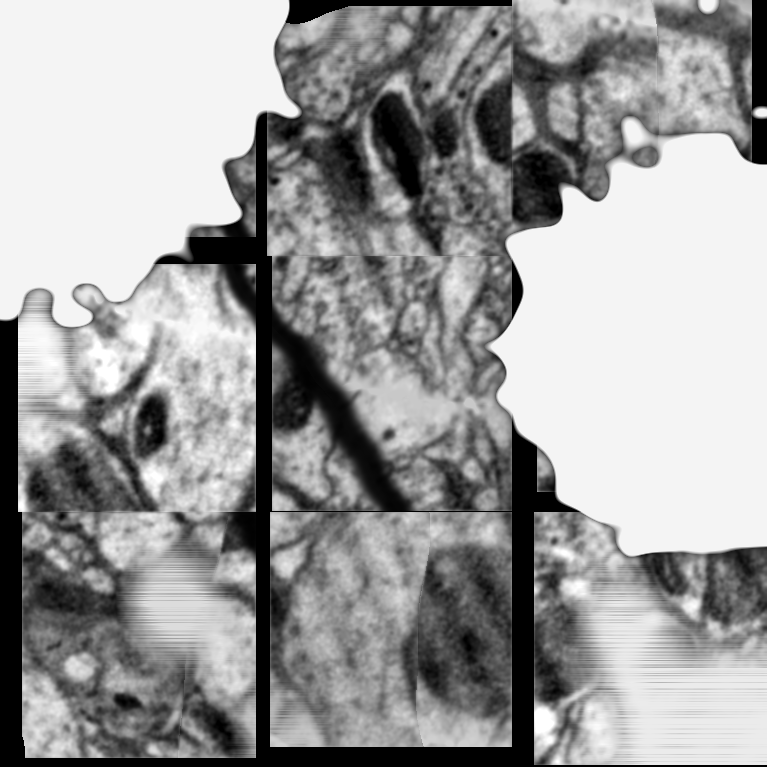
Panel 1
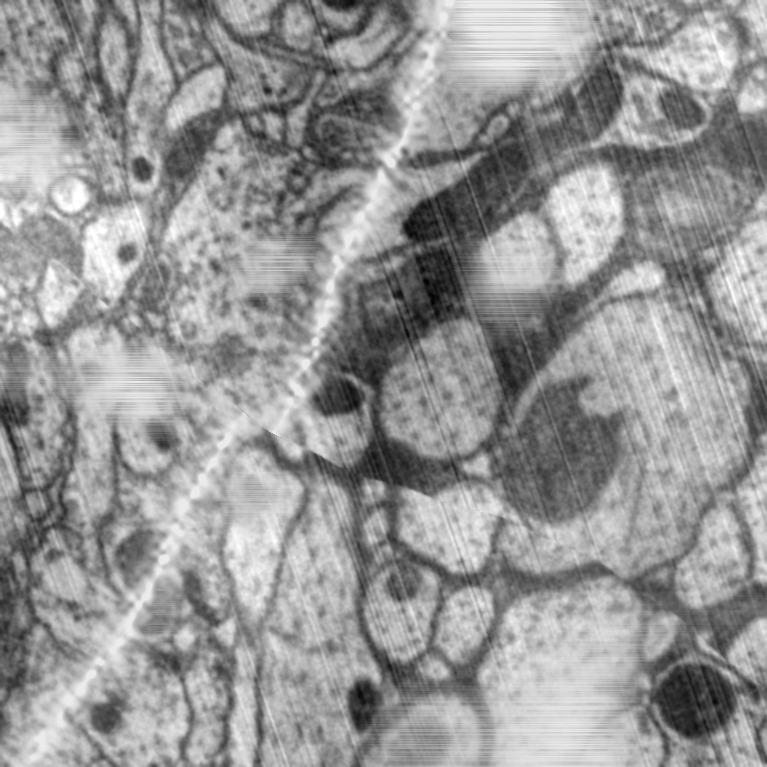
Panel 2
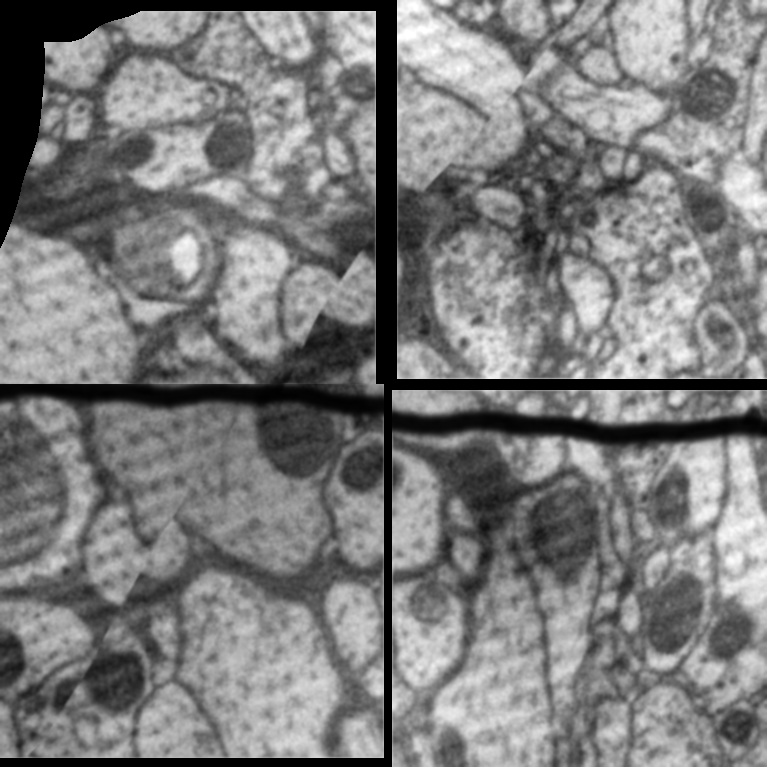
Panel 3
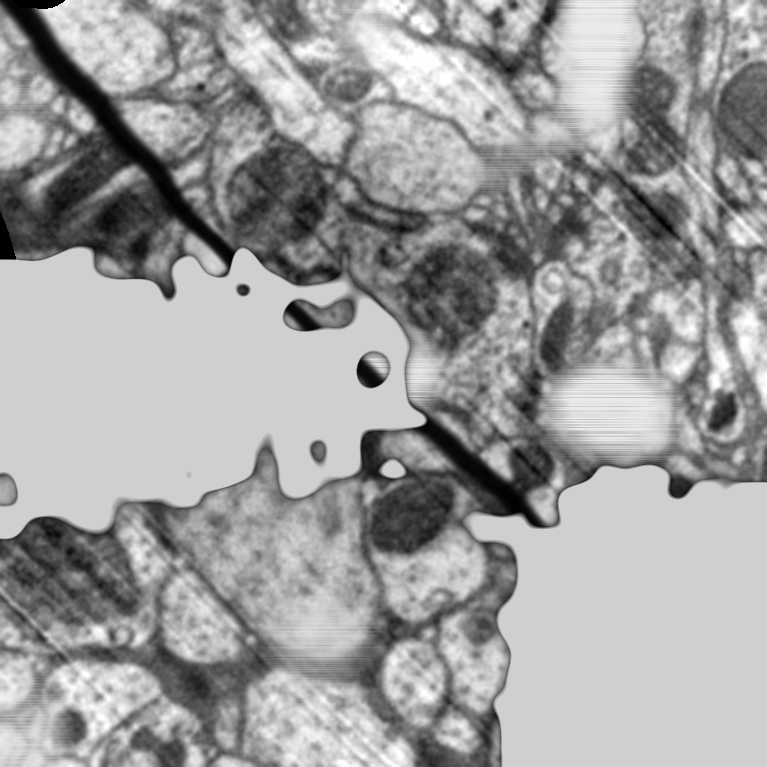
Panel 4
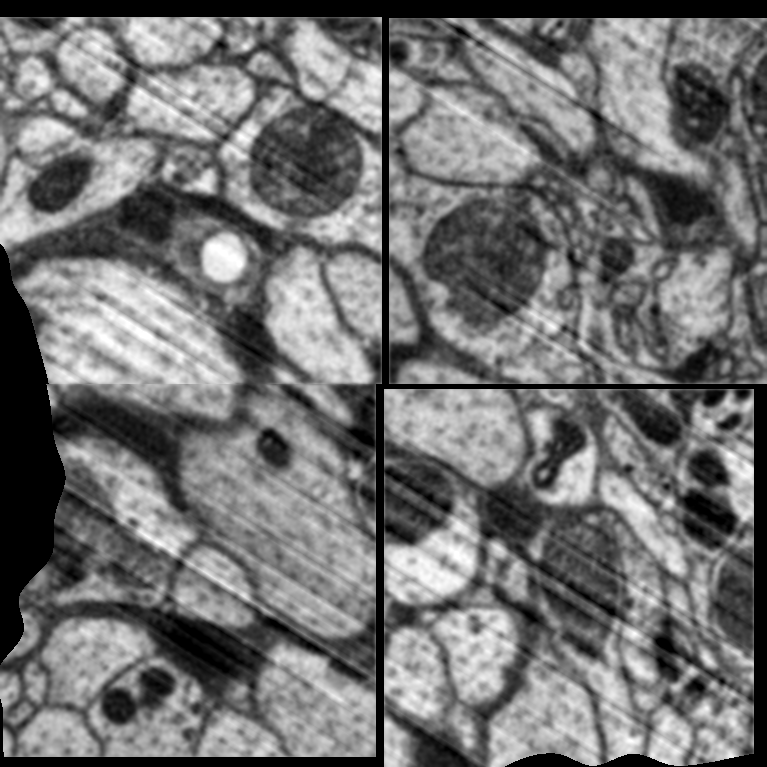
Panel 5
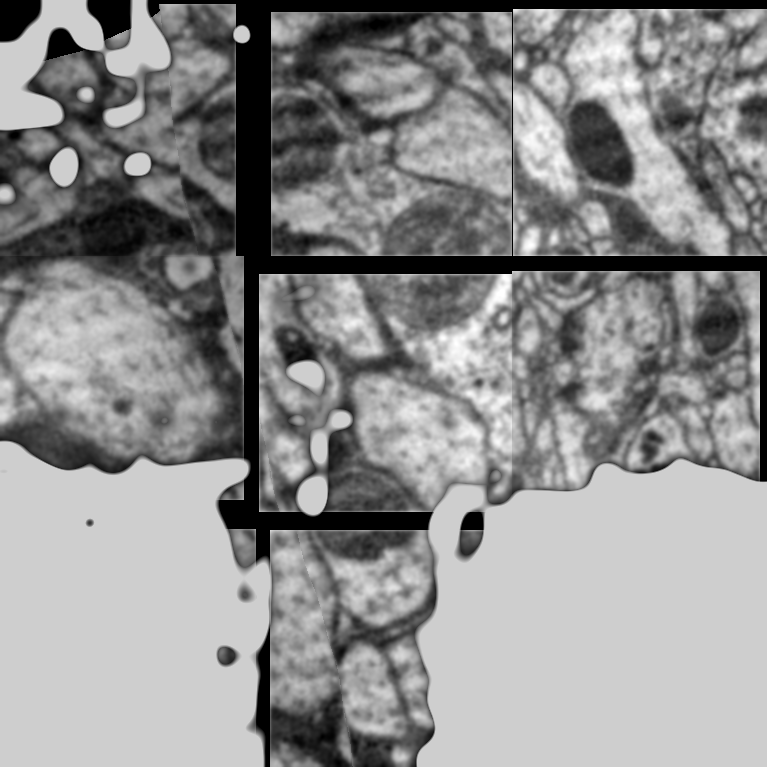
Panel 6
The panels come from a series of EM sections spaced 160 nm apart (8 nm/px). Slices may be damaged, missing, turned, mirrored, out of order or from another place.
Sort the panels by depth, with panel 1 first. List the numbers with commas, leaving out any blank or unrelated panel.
1, 2, 3, 4, 5, 6

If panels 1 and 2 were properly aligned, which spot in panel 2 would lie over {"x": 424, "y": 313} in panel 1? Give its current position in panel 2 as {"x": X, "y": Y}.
{"x": 37, "y": 495}

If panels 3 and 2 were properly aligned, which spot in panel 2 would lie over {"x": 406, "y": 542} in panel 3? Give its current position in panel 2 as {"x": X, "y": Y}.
{"x": 412, "y": 541}

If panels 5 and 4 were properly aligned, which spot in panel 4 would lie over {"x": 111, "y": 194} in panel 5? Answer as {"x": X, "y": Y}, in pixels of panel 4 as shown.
{"x": 114, "y": 200}

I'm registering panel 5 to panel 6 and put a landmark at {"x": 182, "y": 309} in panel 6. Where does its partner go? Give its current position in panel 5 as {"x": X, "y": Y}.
{"x": 237, "y": 312}

